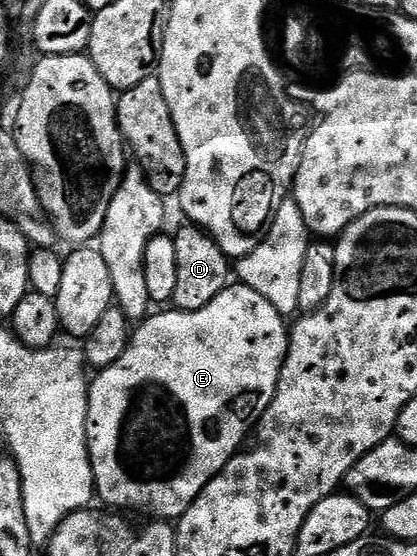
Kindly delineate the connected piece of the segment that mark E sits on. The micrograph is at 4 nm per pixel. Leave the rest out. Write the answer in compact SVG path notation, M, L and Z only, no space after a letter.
M241 284L227 286L224 292L220 292L220 296L216 296L216 300L212 300L212 304L199 310L177 308L167 310L170 310L167 314L151 313L131 333L124 356L120 356L120 360L116 360L116 364L99 370L93 375L88 386L90 399L86 413L86 443L90 453L97 497L103 498L110 505L107 507L113 508L115 511L139 510L142 514L151 514L149 517L154 520L181 518L184 512L188 512L188 508L194 503L196 496L200 496L200 492L204 492L206 485L234 459L235 454L243 449L242 441L249 434L251 437L258 421L264 416L268 404L272 404L272 400L276 396L280 372L290 347L290 330L287 319L280 312L276 312L276 308L272 308L272 304L268 304L268 300L264 300L264 296L260 296L260 292L252 292L252 288Z

